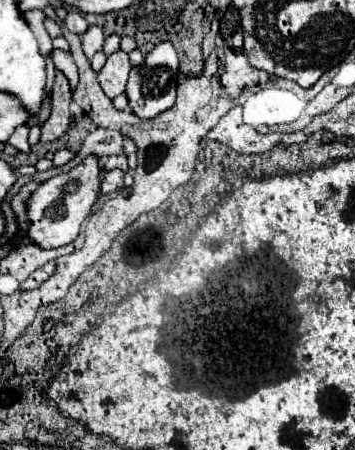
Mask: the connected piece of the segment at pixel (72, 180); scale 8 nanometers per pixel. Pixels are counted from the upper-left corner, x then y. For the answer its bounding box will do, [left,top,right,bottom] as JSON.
[27,153,103,249]

